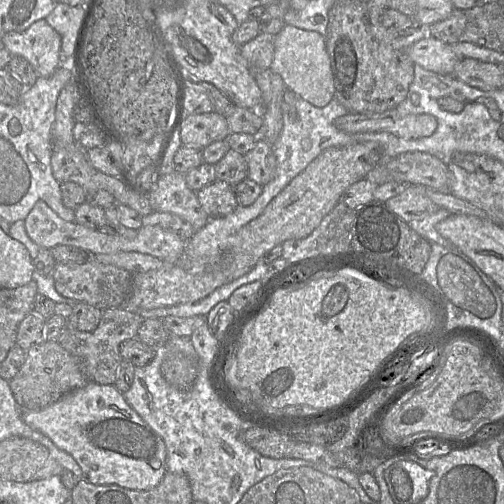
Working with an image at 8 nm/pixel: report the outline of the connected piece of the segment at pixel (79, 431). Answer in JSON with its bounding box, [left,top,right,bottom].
[22,381,167,490]

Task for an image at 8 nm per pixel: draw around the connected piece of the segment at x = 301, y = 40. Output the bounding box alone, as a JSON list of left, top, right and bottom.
[270,25,334,107]

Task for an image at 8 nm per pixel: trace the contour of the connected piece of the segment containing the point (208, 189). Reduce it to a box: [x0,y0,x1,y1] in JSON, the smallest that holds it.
[196,180,238,218]

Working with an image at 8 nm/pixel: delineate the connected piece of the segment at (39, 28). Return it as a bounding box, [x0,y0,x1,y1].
[1,19,61,76]

